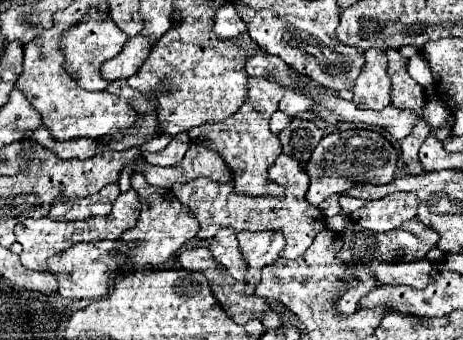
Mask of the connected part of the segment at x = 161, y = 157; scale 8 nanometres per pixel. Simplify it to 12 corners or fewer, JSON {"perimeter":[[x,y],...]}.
{"perimeter":[[187,132],[173,136],[157,154],[143,152],[147,164],[177,164],[191,140]]}

